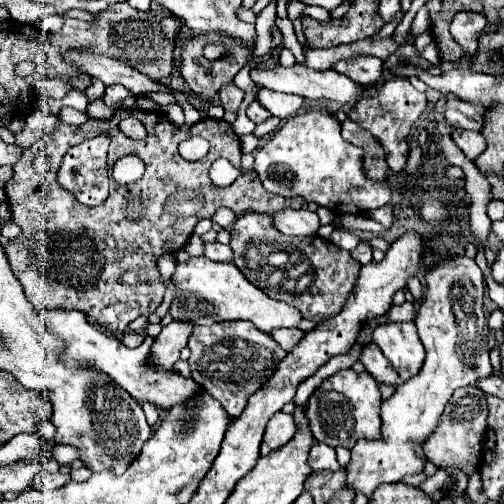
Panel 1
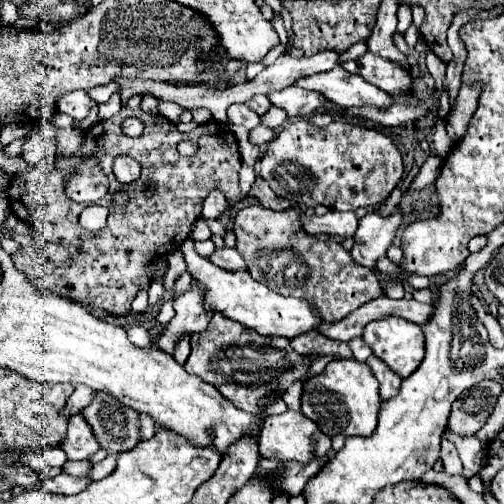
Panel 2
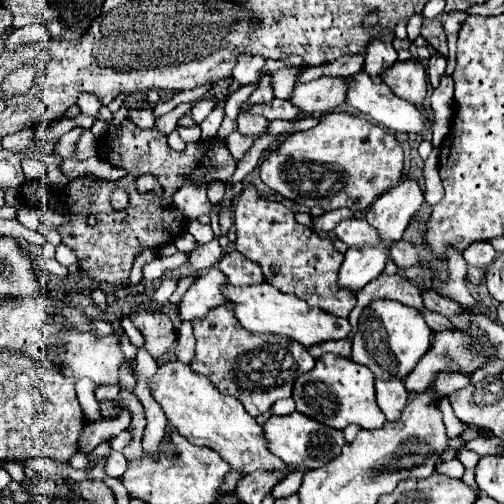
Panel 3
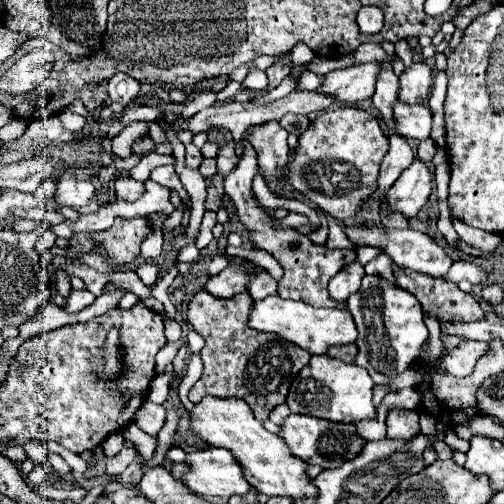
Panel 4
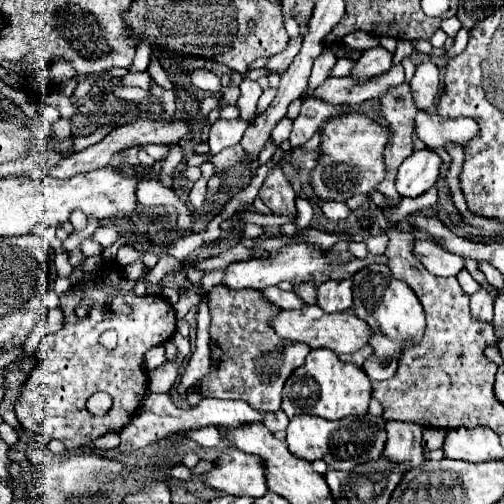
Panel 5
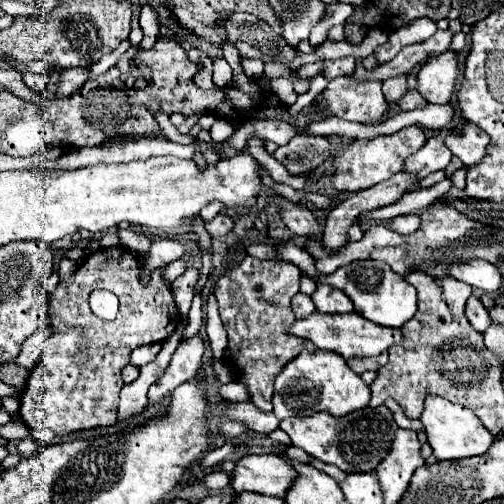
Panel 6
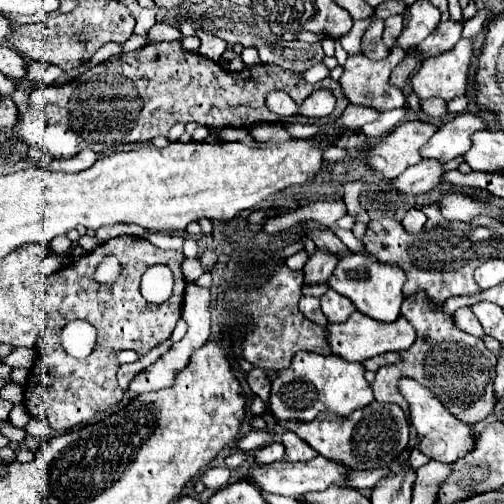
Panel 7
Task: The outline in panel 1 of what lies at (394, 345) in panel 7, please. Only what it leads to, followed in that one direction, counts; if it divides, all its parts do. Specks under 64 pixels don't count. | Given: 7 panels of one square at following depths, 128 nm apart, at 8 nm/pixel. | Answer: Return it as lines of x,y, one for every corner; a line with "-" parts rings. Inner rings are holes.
206,256
190,258
188,264
178,264
172,280
178,284
178,294
172,300
170,312
174,320
188,320
194,324
214,324
224,320
250,320
260,332
270,334
276,328
296,328
302,320
298,308
270,298
266,292
256,288
246,276
228,262
212,262

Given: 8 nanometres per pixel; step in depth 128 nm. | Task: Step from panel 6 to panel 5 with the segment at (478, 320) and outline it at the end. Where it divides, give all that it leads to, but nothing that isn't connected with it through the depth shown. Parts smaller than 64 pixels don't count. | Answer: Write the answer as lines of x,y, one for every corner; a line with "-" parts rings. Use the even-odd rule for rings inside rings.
484,288
480,292
476,292
476,294
470,296
470,312
472,312
472,316
476,320
490,322
492,316
494,316
492,314
492,308
494,308
494,302
492,302
490,294

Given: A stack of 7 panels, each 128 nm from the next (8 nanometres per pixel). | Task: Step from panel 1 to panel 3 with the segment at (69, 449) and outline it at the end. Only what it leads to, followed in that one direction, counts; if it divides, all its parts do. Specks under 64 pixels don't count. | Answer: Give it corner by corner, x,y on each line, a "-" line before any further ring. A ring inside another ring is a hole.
122,410
116,418
102,418
96,422
88,422
88,428
84,430
84,436
80,440
80,452
88,454
90,450
94,450
100,442
118,436
124,428
130,426
130,412

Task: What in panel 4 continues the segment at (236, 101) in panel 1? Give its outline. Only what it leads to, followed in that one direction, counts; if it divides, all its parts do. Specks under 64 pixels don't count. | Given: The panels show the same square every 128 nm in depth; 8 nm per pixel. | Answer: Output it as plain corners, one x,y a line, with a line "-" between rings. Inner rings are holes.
266,122
264,126
252,126
244,138
252,140
252,146
258,152
260,172
272,194
282,194
284,168
290,162
290,148
286,144
288,130
280,126
280,122

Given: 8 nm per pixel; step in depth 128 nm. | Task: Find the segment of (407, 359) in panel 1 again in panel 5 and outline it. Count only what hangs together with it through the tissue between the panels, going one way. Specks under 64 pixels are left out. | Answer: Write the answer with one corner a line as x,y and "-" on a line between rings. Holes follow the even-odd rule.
372,264
358,270
352,276
352,292
354,292
354,314
364,322
368,322
368,326
372,326
376,332
380,332
372,336
372,346
376,348
372,360
366,360
362,370
370,380
388,380
396,372
396,360
400,356
400,348
404,348
404,342
420,342
426,324
422,304
416,300
412,288
396,280
390,268
384,264

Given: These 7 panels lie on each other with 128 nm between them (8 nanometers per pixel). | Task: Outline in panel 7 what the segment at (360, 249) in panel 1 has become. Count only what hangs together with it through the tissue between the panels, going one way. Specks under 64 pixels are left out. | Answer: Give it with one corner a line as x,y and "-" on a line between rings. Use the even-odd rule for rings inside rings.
462,112
450,118
440,126
436,136
428,140
422,148
424,158
436,158
442,162
448,162
460,154
466,154
472,146
472,134
486,130
488,122
472,112
-
328,288
328,292
320,300
322,300
322,312
330,322
344,322
354,312
354,304
348,298
334,292
332,288

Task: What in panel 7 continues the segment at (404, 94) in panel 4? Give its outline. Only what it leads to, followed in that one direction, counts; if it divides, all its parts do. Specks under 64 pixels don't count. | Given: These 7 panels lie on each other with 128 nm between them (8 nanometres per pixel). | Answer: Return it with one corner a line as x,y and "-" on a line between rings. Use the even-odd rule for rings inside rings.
462,38
456,42
456,48
424,60
420,70
410,78
412,90
418,96
418,100
422,102
440,96
446,102
450,102
452,98
466,94
472,56
472,40

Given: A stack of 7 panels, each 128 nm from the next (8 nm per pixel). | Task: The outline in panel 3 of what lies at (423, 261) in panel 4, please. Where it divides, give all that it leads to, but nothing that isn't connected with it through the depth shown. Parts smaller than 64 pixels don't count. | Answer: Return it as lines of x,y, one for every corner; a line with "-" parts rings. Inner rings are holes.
350,218
350,220
342,220
336,228
334,228
336,236
346,242
348,246
376,246
378,242
382,242
380,234
376,232
376,228
372,228
364,218
-
392,240
390,246
390,258
398,266
398,270
406,270
410,266
420,266
420,256
418,256
418,246
408,242
408,240

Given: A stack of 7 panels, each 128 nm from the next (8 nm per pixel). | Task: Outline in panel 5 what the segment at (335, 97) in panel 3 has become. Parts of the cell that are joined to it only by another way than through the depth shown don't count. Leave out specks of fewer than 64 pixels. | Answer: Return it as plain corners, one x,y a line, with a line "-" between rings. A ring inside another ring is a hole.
382,46
364,50
352,70
352,76
358,76
358,78
378,76
382,72
388,72
388,68
392,66
392,60
394,60
394,54

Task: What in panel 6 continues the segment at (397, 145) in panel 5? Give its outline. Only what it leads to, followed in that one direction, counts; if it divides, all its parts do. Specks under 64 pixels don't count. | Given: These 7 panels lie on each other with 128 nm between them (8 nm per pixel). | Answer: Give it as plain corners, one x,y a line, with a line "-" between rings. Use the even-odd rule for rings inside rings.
408,90
398,104
402,106
402,110
416,110
416,108
424,108
428,102
416,90

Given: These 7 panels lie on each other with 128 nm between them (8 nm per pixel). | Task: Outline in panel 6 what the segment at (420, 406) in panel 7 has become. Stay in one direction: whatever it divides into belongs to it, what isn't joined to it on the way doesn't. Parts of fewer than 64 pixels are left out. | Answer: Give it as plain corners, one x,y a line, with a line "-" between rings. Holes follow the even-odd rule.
426,396
424,400
424,412
420,416
420,422
426,428
428,444
434,450
434,456
438,460
458,460
466,456
478,456
488,452
494,436
480,424
480,420
474,416
472,410
456,406
440,396

